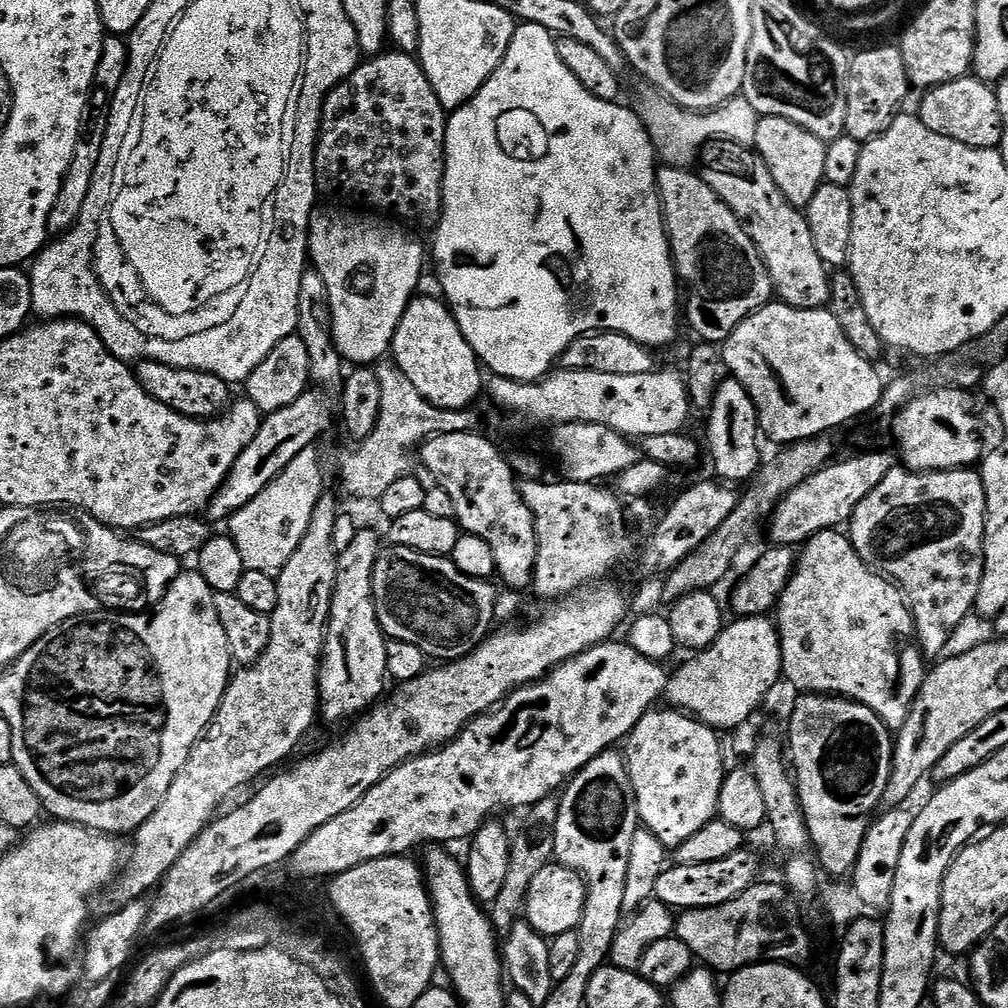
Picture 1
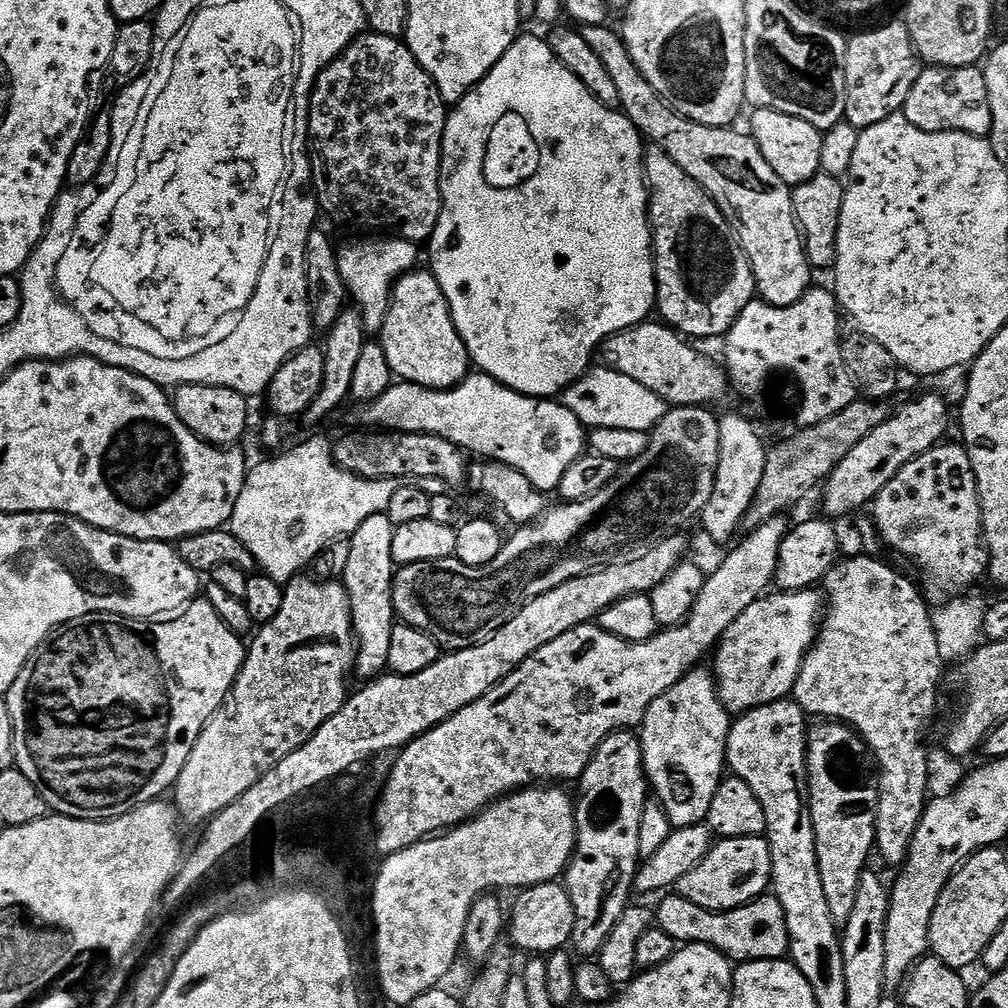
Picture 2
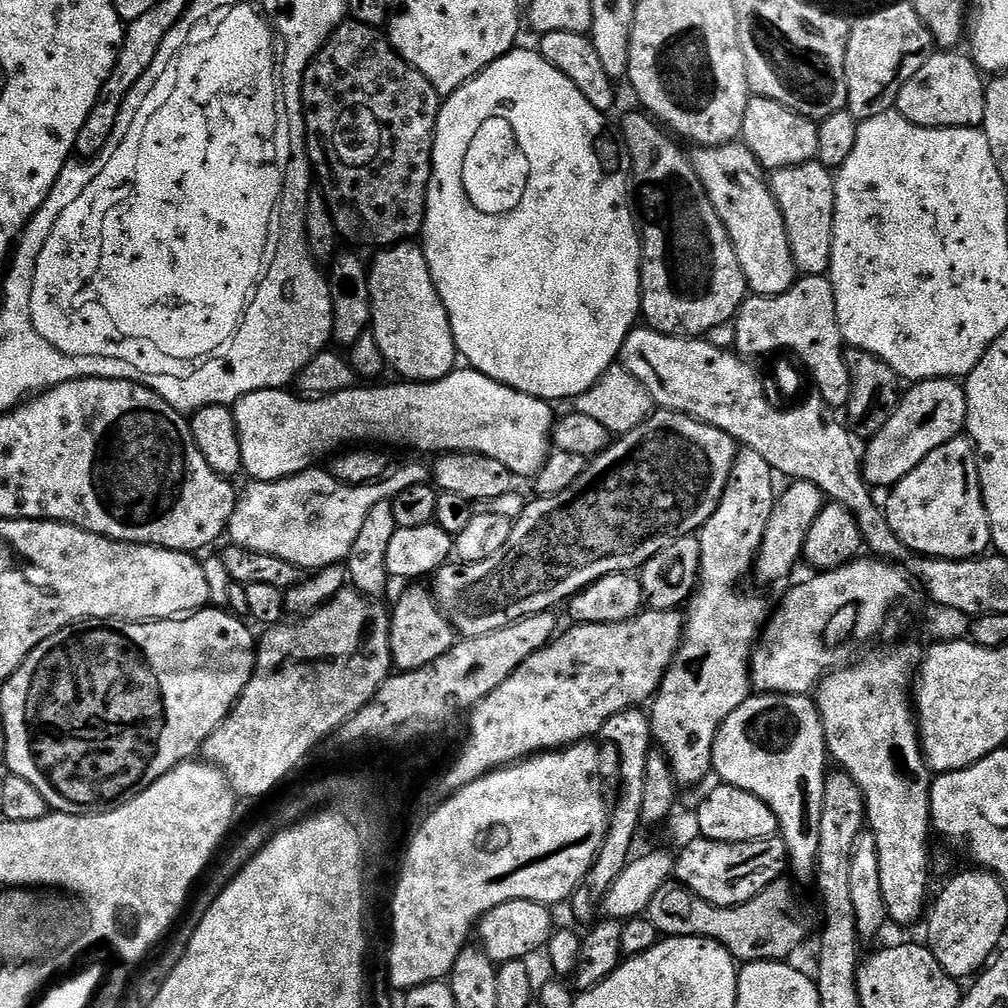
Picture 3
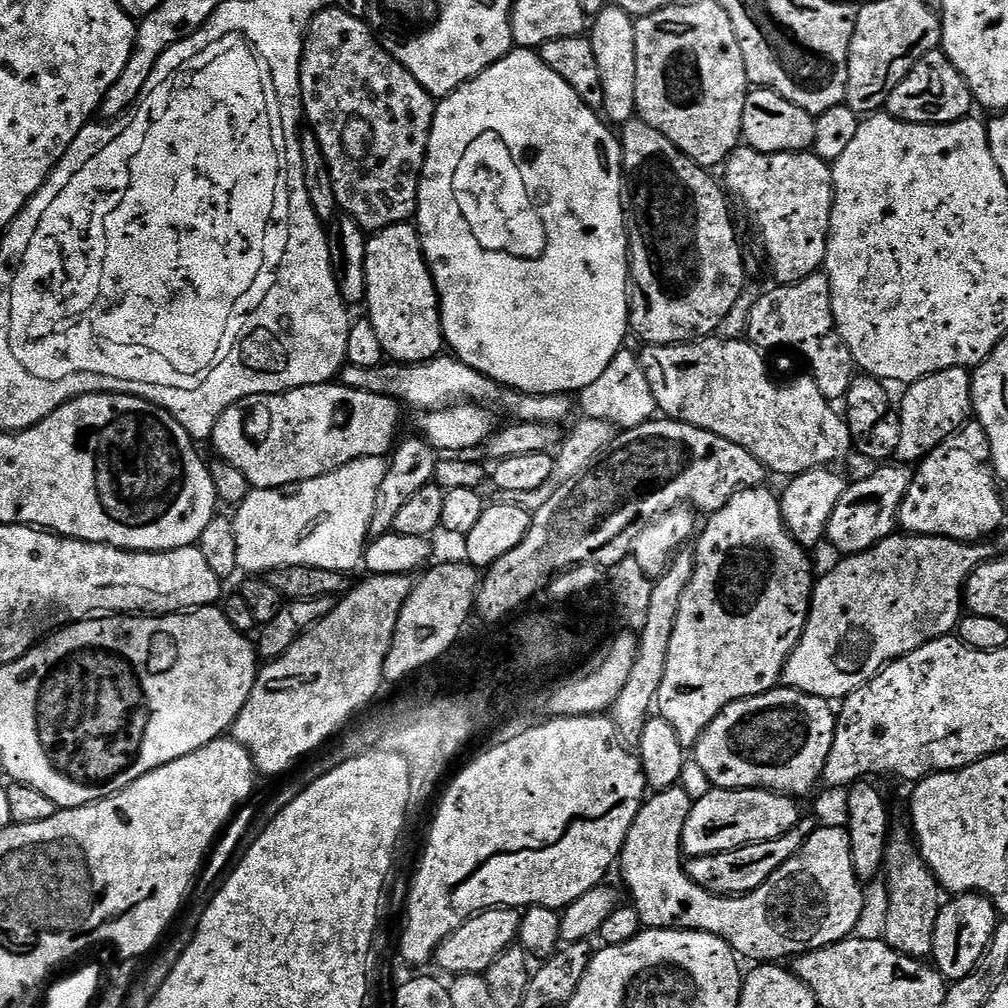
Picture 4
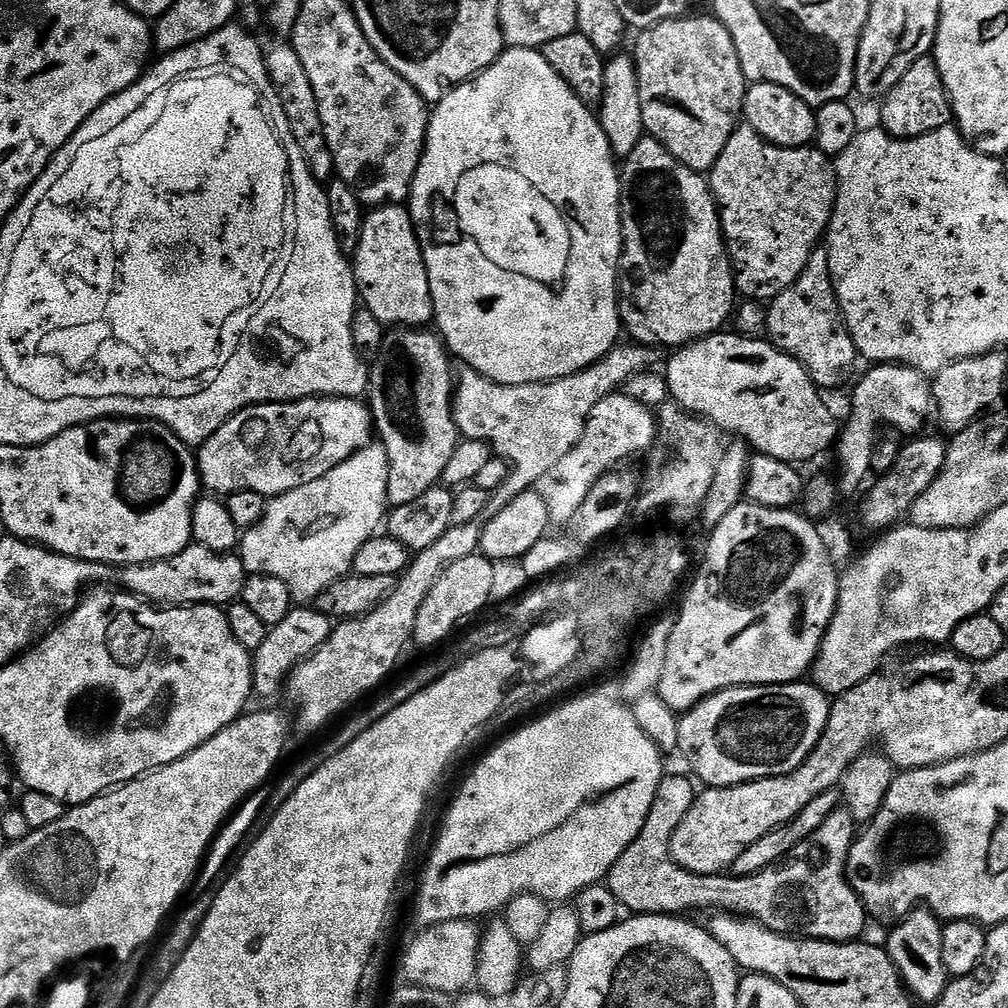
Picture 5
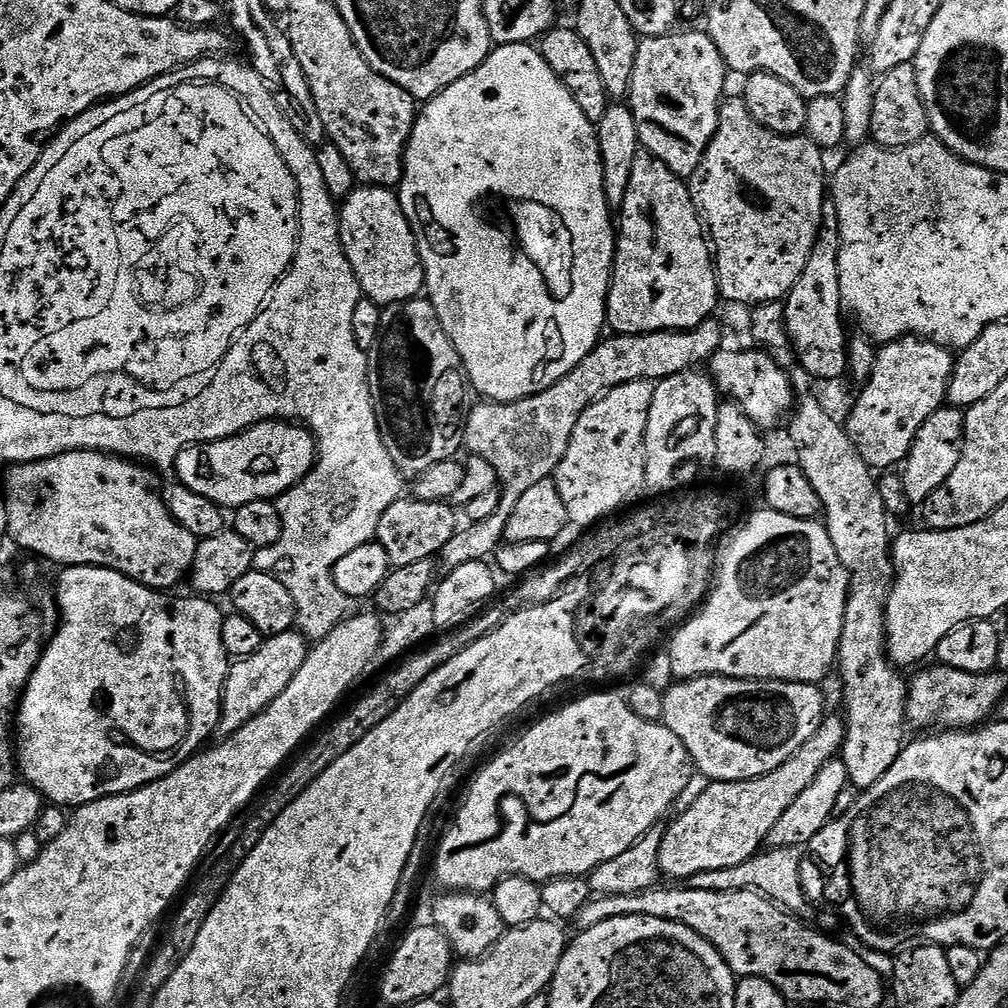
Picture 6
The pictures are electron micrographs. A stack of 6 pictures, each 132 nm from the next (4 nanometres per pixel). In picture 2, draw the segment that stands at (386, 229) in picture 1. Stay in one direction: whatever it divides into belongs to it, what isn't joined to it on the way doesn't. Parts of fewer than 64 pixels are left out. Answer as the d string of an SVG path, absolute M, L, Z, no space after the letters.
M372 238L376 240L356 240L353 244L341 247L338 251L338 270L342 274L342 282L348 287L349 297L362 314L364 327L369 333L379 333L386 322L388 303L392 300L392 289L397 280L405 272L417 267L417 245L408 240L395 238Z

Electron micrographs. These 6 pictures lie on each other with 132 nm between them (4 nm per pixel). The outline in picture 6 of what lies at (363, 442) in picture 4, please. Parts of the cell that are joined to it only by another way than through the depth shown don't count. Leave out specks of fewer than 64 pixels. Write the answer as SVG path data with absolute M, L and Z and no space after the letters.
M283 418L250 424L237 436L193 444L176 455L175 479L190 486L194 494L210 498L225 510L235 510L255 500L275 501L300 480L305 480L316 464L315 436L299 422Z

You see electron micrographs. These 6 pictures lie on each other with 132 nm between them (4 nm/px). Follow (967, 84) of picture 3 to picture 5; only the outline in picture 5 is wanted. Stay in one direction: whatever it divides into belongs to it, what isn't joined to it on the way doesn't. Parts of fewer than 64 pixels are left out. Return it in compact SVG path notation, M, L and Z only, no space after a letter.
M925 58L914 62L906 74L883 97L880 108L879 127L897 140L913 140L915 136L925 136L939 128L949 127L953 123L952 104L942 82L935 59Z

